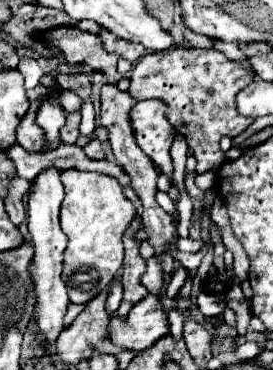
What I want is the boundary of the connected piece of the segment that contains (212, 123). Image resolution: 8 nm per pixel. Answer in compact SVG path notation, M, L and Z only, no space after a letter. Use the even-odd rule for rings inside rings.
M174 47L166 51L146 53L132 69L128 93L136 101L156 97L168 105L168 121L188 141L188 147L196 155L196 173L204 173L214 171L218 165L222 165L222 151L218 145L220 139L224 135L236 137L252 123L250 117L242 117L234 109L234 97L238 89L244 89L250 81L254 81L250 67L238 65L220 51Z

